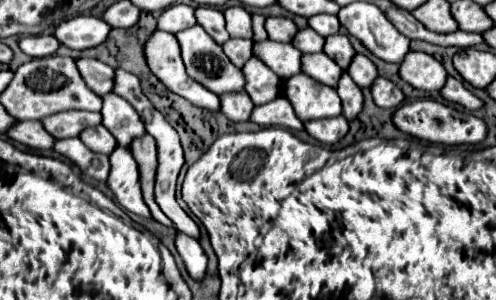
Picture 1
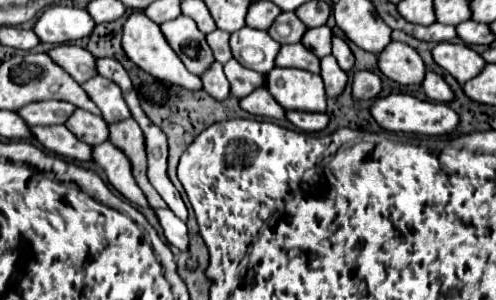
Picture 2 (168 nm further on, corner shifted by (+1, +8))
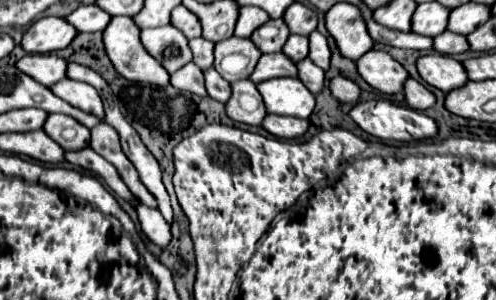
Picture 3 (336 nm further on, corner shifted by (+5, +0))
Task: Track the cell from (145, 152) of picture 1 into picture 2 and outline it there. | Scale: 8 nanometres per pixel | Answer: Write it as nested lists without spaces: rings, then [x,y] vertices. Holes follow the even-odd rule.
[[[133,118],[127,120],[119,120],[115,124],[109,124],[109,142],[115,144],[117,148],[121,148],[121,152],[129,158],[131,162],[131,172],[139,184],[139,188],[143,190],[143,194],[149,200],[151,208],[165,208],[167,204],[163,202],[163,198],[155,192],[155,188],[151,186],[151,182],[147,180],[147,156],[145,156],[145,138],[143,132],[139,128],[139,124]]]

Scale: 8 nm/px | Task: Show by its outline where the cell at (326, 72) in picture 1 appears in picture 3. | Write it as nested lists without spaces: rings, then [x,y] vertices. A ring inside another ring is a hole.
[[[283,52],[275,54],[275,56],[263,54],[259,58],[259,64],[255,66],[255,72],[251,74],[251,80],[255,84],[259,84],[263,80],[271,80],[271,78],[279,78],[279,76],[297,76],[295,62],[291,62]]]

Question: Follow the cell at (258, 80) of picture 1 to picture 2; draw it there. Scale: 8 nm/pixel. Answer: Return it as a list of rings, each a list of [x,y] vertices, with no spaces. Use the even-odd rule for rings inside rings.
[[[229,60],[227,64],[223,64],[223,72],[231,84],[231,94],[237,98],[243,98],[247,94],[253,92],[253,88],[265,84],[265,76],[253,70],[247,70],[245,66],[241,66],[237,60]]]

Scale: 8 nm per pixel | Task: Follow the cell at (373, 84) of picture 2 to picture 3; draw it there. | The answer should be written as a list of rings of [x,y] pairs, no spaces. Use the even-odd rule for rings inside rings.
[[[337,76],[331,80],[331,94],[339,100],[339,102],[349,102],[349,104],[355,104],[359,102],[361,98],[361,88],[349,80],[349,78],[343,78],[343,76]]]

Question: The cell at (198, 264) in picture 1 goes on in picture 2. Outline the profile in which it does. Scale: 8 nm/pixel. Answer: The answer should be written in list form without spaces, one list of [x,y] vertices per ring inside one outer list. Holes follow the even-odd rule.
[[[155,208],[157,220],[163,228],[163,234],[167,242],[179,250],[187,250],[189,246],[189,236],[187,236],[187,226],[181,222],[169,208]]]

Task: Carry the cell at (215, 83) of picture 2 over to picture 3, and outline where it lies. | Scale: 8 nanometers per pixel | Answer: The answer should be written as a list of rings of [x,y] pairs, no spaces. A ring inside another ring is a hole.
[[[193,62],[183,66],[179,72],[171,74],[171,84],[179,90],[185,90],[185,92],[191,92],[191,94],[197,94],[197,96],[207,96],[203,70],[199,66],[195,66]]]

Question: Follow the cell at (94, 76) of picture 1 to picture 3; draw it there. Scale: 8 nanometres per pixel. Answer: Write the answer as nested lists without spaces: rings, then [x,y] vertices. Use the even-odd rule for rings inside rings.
[[[27,54],[17,62],[17,66],[47,86],[67,78],[67,60],[55,54]]]

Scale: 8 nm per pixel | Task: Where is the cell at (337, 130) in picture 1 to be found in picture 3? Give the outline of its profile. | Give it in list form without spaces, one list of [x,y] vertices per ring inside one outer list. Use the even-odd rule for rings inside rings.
[[[267,114],[263,120],[263,128],[277,138],[299,138],[307,132],[309,120],[301,120],[301,118],[293,118],[293,116]]]

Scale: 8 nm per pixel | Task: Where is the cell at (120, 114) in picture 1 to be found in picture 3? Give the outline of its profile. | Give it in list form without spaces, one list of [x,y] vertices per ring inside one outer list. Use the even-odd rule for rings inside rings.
[[[61,80],[59,84],[53,84],[51,90],[67,100],[71,106],[81,108],[83,112],[91,112],[95,114],[99,120],[105,118],[105,110],[103,110],[103,100],[99,96],[99,92],[85,82],[73,82],[73,80]]]

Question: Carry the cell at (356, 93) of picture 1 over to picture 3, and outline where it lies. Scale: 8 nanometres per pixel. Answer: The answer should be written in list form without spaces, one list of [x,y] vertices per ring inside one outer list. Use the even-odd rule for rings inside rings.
[[[309,58],[301,60],[297,68],[299,68],[299,80],[317,96],[325,86],[325,72],[317,68],[317,64],[313,64]]]

